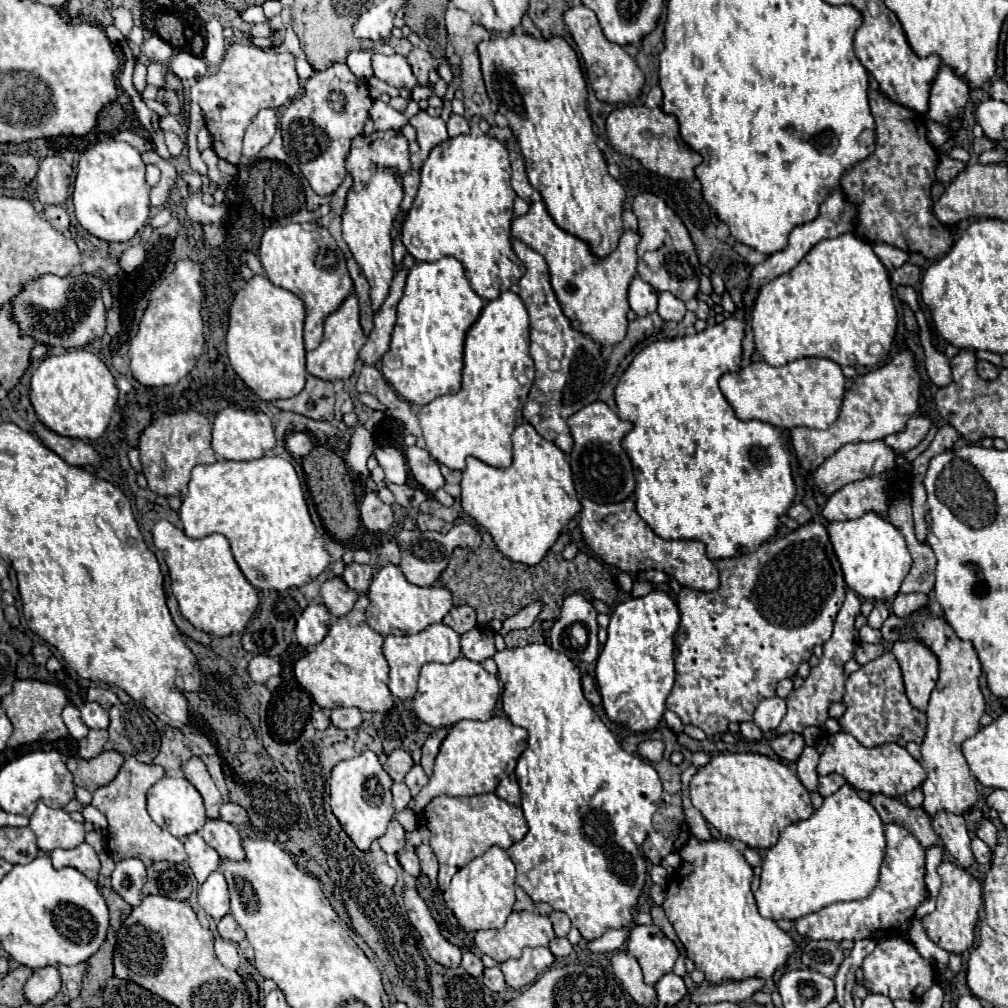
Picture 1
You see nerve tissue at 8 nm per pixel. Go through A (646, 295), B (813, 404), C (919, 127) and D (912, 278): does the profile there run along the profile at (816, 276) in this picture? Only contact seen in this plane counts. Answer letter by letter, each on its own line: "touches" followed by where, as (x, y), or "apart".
A: apart
B: touches (800, 358)
C: touches (862, 239)
D: touches (889, 279)

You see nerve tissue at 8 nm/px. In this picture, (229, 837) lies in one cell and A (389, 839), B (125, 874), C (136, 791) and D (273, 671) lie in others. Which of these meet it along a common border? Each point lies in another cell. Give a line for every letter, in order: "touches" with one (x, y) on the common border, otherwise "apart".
A: apart
B: apart
C: apart
D: apart

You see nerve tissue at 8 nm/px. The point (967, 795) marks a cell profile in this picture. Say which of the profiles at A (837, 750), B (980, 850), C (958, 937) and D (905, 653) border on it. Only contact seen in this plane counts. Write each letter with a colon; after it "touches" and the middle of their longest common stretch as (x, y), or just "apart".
A: touches (924, 771)
B: apart
C: apart
D: touches (931, 654)

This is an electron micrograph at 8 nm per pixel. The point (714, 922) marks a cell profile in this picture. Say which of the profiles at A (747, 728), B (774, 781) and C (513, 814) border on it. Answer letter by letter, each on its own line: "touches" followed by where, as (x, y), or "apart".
A: apart
B: touches (729, 839)
C: apart

